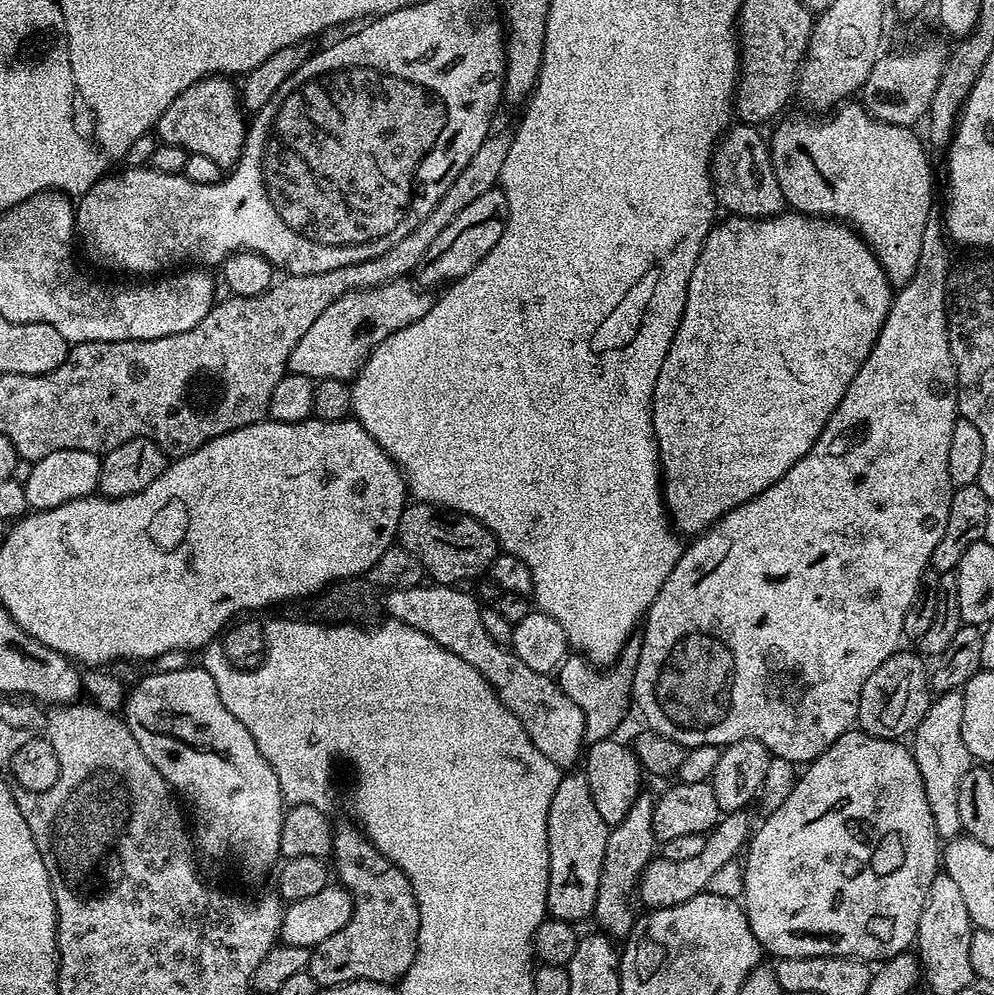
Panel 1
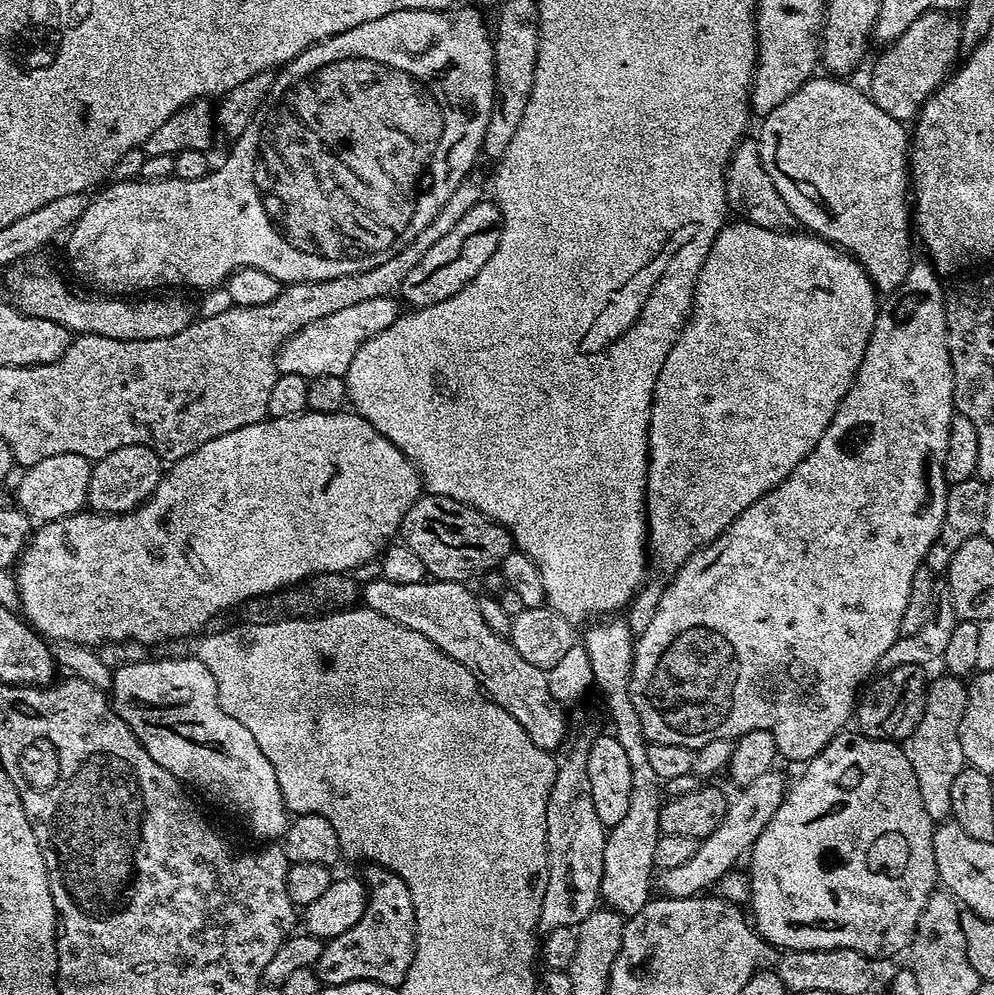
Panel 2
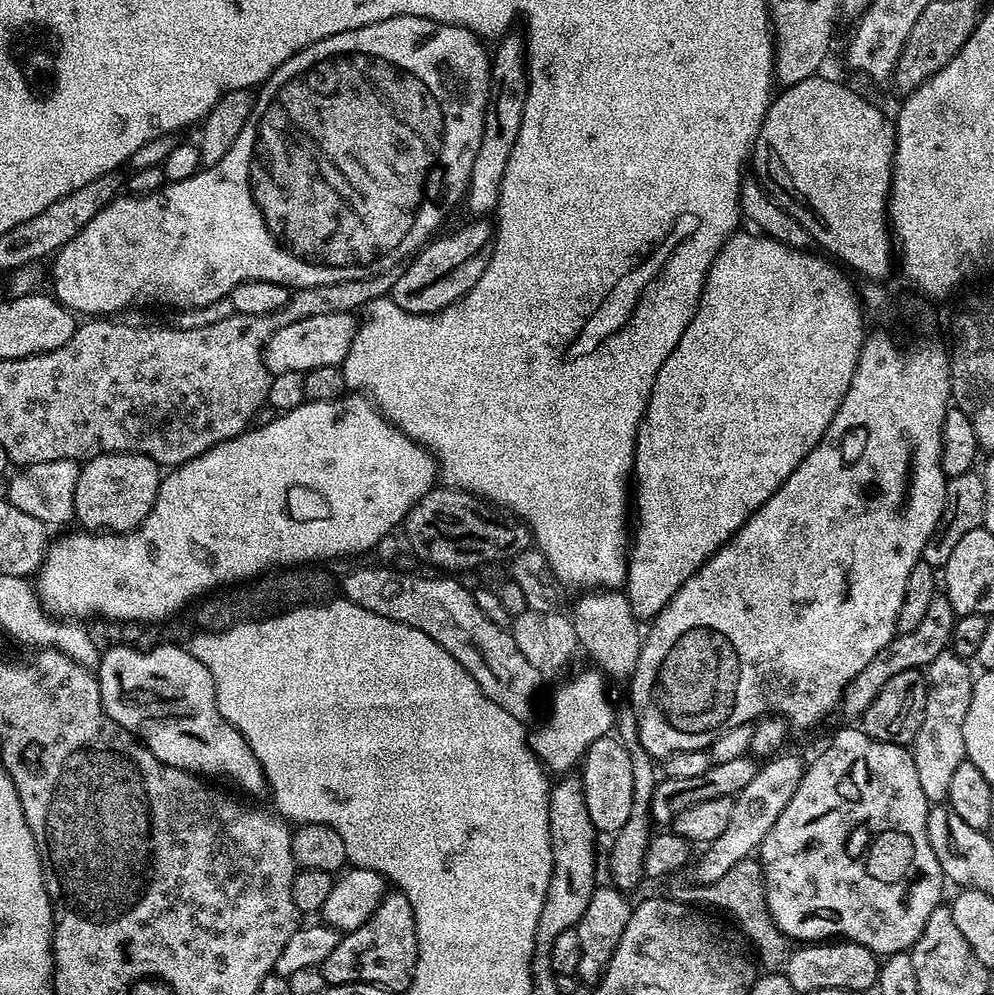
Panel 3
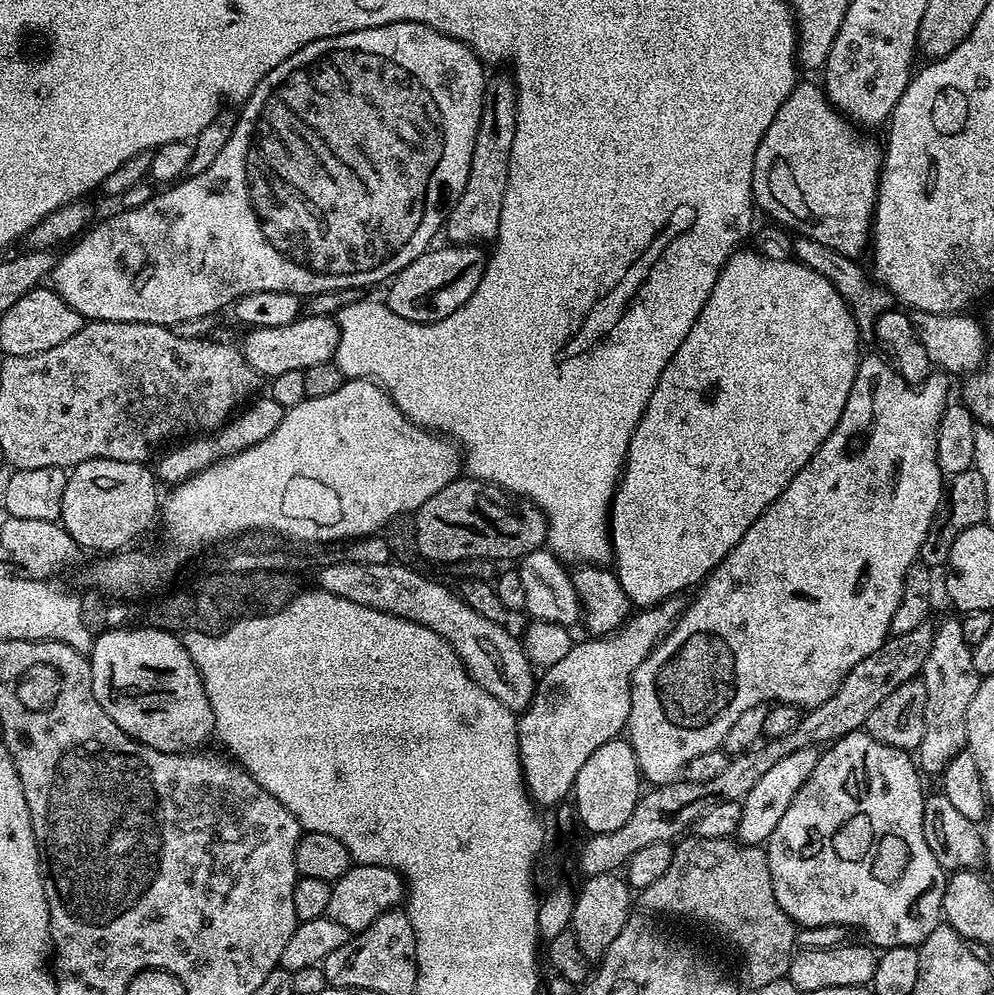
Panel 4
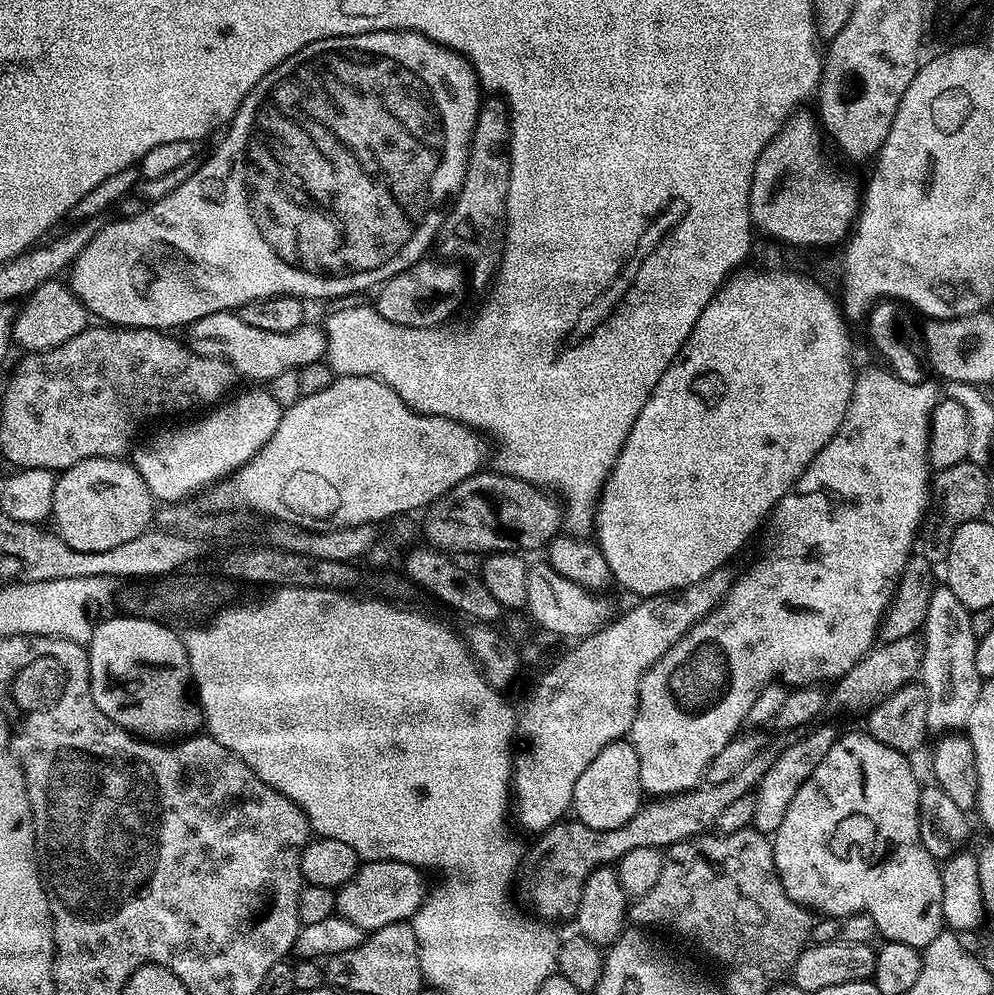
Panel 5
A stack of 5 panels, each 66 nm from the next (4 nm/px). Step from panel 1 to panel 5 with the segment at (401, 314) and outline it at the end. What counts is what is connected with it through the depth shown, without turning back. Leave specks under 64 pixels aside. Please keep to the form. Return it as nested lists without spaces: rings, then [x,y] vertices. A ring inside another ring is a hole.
[[[235,311],[206,314],[206,318],[198,318],[187,325],[187,332],[186,345],[194,354],[225,360],[237,377],[249,376],[252,382],[267,382],[291,368],[310,366],[310,362],[324,360],[327,351],[323,327],[316,325],[315,328],[312,322],[290,330],[290,334],[270,334],[268,330],[246,326]]]

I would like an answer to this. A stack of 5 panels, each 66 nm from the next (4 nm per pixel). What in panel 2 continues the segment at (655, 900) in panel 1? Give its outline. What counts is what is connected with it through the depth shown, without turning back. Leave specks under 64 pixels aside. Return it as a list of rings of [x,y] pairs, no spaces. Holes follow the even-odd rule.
[[[773,770],[766,774],[761,774],[755,782],[743,785],[740,792],[728,801],[728,809],[718,822],[718,830],[710,834],[705,840],[700,841],[698,850],[694,858],[689,858],[682,866],[673,866],[670,870],[660,872],[658,884],[664,887],[663,895],[670,899],[688,899],[691,896],[701,895],[711,886],[719,885],[720,879],[727,872],[733,871],[740,860],[740,855],[747,853],[754,846],[758,834],[766,828],[766,822],[774,818],[774,810],[784,801],[786,791],[786,780],[779,770]]]

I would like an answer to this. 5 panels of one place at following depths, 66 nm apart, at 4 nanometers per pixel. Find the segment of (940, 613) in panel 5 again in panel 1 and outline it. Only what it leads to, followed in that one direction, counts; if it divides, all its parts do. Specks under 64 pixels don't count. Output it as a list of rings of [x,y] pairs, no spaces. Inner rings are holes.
[[[963,691],[941,692],[929,703],[928,712],[922,722],[911,733],[910,751],[914,762],[918,762],[918,774],[926,786],[926,802],[930,802],[930,814],[934,814],[937,837],[947,842],[955,840],[962,832],[962,818],[958,818],[958,782],[962,774],[969,772],[974,761],[966,742],[962,742]]]

